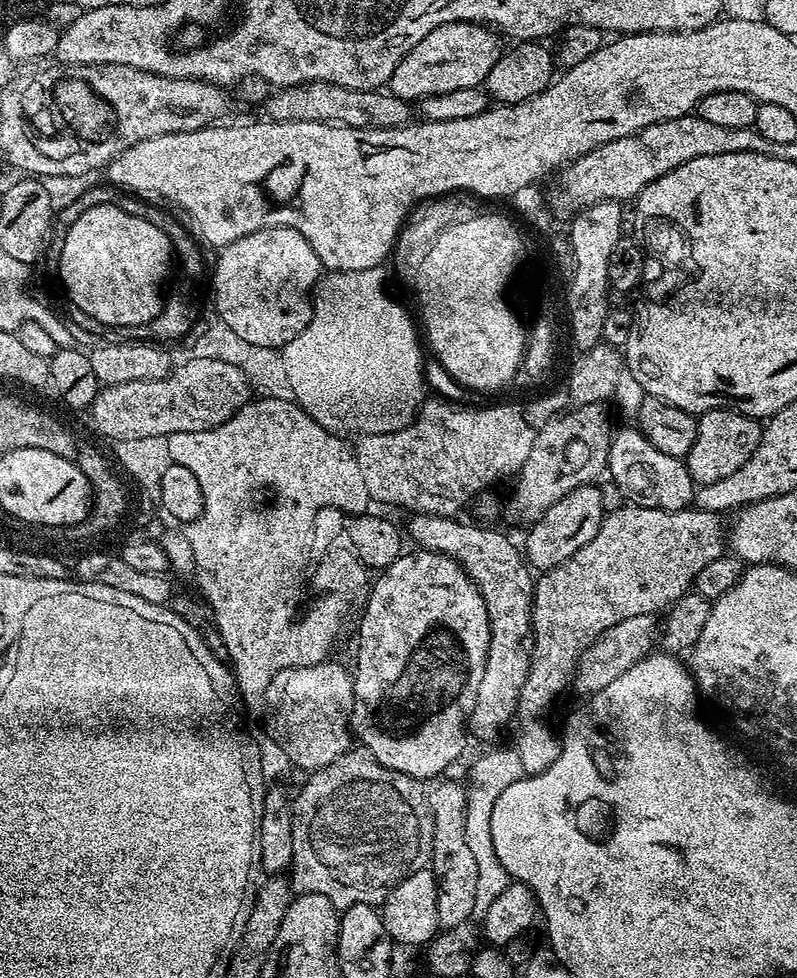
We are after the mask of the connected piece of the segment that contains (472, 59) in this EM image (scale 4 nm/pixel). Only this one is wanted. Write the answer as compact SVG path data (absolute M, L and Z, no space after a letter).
M466 20L438 26L438 30L430 30L430 34L398 62L386 85L387 91L403 100L418 102L427 96L450 94L450 90L462 90L466 86L479 88L502 55L499 39L491 27L469 24Z

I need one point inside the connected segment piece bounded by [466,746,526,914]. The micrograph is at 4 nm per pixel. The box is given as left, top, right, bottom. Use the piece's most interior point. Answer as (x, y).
(493, 771)

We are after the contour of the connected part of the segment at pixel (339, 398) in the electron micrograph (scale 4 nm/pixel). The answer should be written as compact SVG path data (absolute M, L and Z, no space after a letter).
M378 267L370 270L354 270L353 272L328 272L321 275L314 289L312 317L306 326L306 330L302 330L302 334L298 334L298 338L291 340L282 349L282 355L286 362L286 378L290 382L292 399L300 405L300 409L303 412L310 414L310 418L314 418L314 422L318 422L318 426L322 426L327 432L343 434L345 437L352 436L351 438L397 432L415 420L418 409L425 403L424 364L420 361L420 344L422 348L422 340L418 335L417 325L416 328L412 325L412 320L408 317L407 310L398 301L391 300L388 297L388 292L384 289L384 271L383 267Z

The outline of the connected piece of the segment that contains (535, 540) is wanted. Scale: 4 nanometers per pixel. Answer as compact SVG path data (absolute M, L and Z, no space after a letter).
M596 484L578 486L578 490L570 490L566 498L558 498L558 502L554 502L554 506L550 506L546 514L542 514L542 518L538 518L536 523L527 529L528 537L525 538L524 544L522 540L522 551L529 565L536 570L562 566L562 562L578 554L578 550L582 550L582 546L586 546L586 542L590 542L590 538L598 534L605 515L602 494Z

